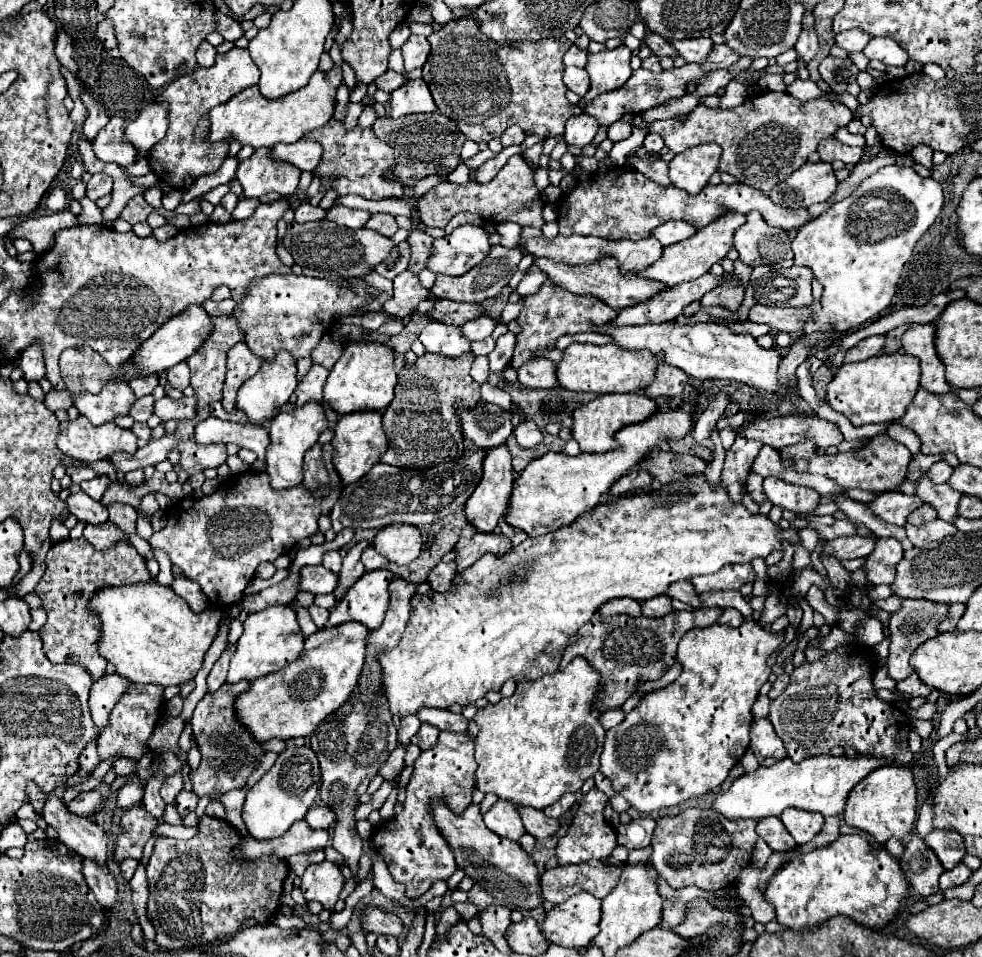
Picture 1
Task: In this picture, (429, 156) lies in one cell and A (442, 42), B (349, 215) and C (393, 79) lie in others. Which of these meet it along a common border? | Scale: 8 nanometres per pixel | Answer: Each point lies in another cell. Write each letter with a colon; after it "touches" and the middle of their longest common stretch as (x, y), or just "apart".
A: touches (454, 122)
B: apart
C: apart

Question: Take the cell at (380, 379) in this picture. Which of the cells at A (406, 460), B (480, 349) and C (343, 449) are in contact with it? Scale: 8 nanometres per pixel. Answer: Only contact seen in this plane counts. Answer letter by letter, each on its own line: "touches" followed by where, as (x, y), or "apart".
A: touches (394, 392)
B: apart
C: touches (362, 409)

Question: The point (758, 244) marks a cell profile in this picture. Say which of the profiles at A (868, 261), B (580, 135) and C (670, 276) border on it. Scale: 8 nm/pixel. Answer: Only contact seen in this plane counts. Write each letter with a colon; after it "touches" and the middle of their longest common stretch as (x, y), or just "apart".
A: touches (791, 249)
B: apart
C: touches (737, 229)

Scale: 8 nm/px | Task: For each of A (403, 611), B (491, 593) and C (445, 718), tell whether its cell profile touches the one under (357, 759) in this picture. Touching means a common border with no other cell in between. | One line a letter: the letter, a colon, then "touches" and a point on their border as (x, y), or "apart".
A: touches (372, 645)
B: touches (382, 689)
C: apart

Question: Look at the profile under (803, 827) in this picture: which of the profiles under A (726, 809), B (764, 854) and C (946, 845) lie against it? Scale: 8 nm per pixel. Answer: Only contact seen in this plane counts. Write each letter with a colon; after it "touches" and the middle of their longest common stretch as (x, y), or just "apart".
A: touches (802, 809)
B: apart
C: apart

